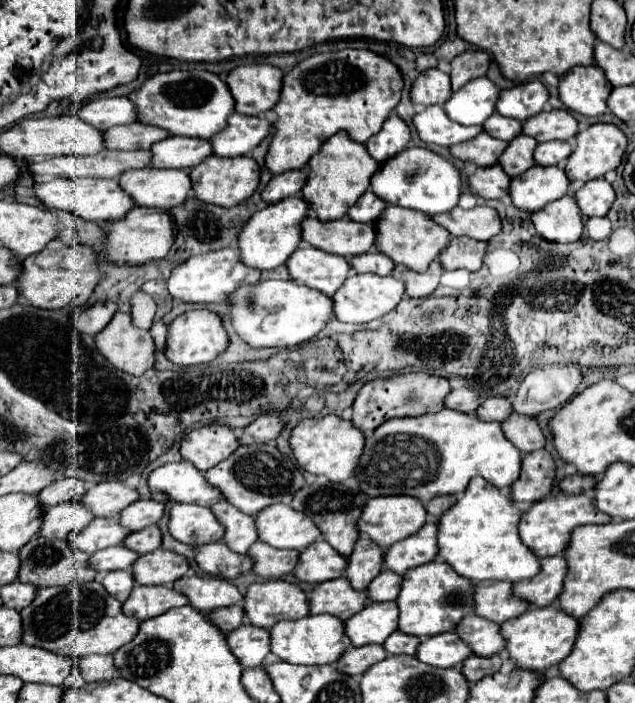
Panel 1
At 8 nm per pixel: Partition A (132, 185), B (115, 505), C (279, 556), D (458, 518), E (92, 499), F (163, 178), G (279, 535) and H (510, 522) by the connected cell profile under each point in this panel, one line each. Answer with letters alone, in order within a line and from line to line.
A F
B E
C
D H
G

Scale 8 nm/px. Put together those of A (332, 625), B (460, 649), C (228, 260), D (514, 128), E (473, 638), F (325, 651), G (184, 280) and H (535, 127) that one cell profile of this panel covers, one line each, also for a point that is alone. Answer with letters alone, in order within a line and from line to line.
A F
B
C G
D
E
H

